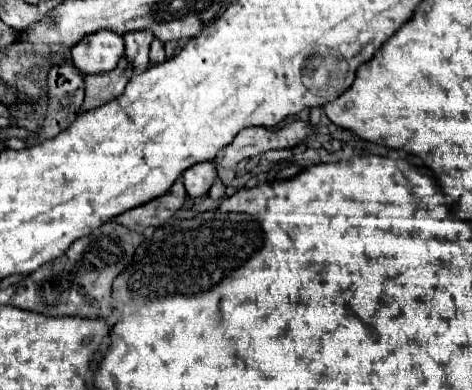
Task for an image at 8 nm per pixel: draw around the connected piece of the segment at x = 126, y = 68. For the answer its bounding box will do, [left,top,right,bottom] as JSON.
[81,57,133,111]

